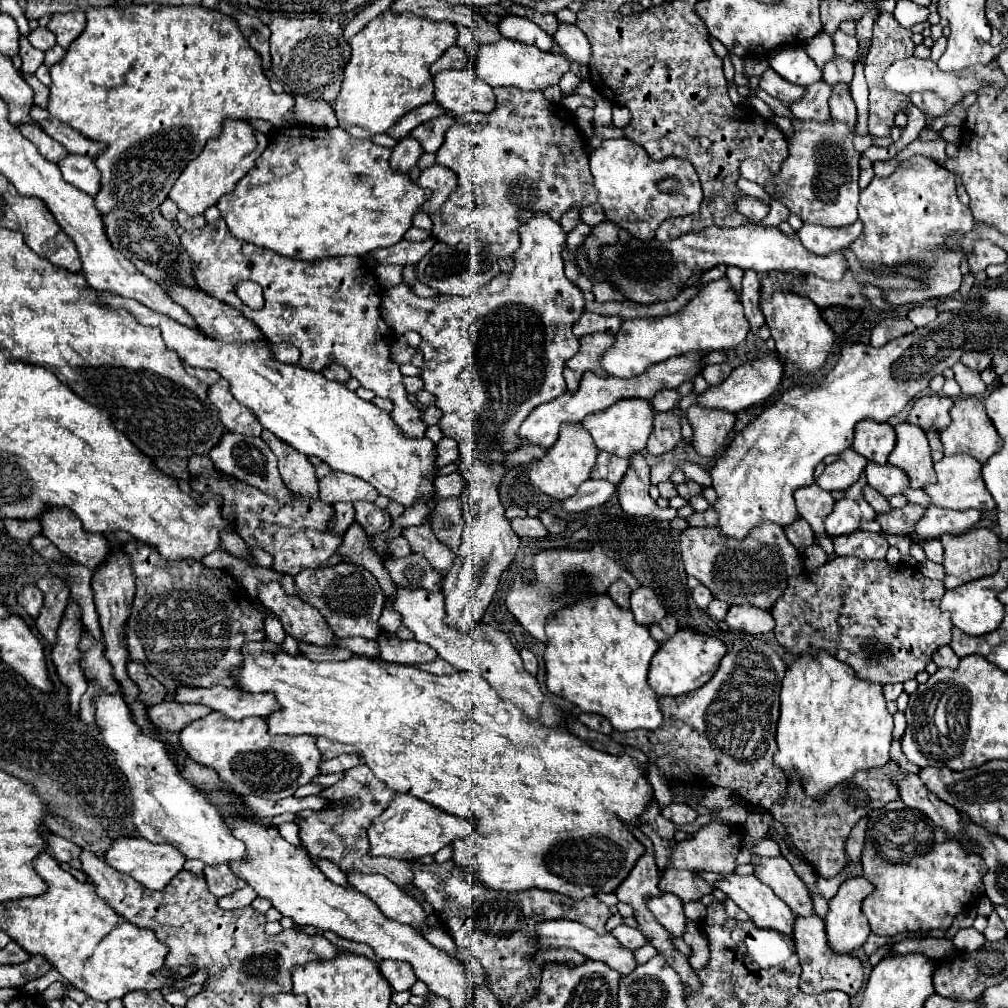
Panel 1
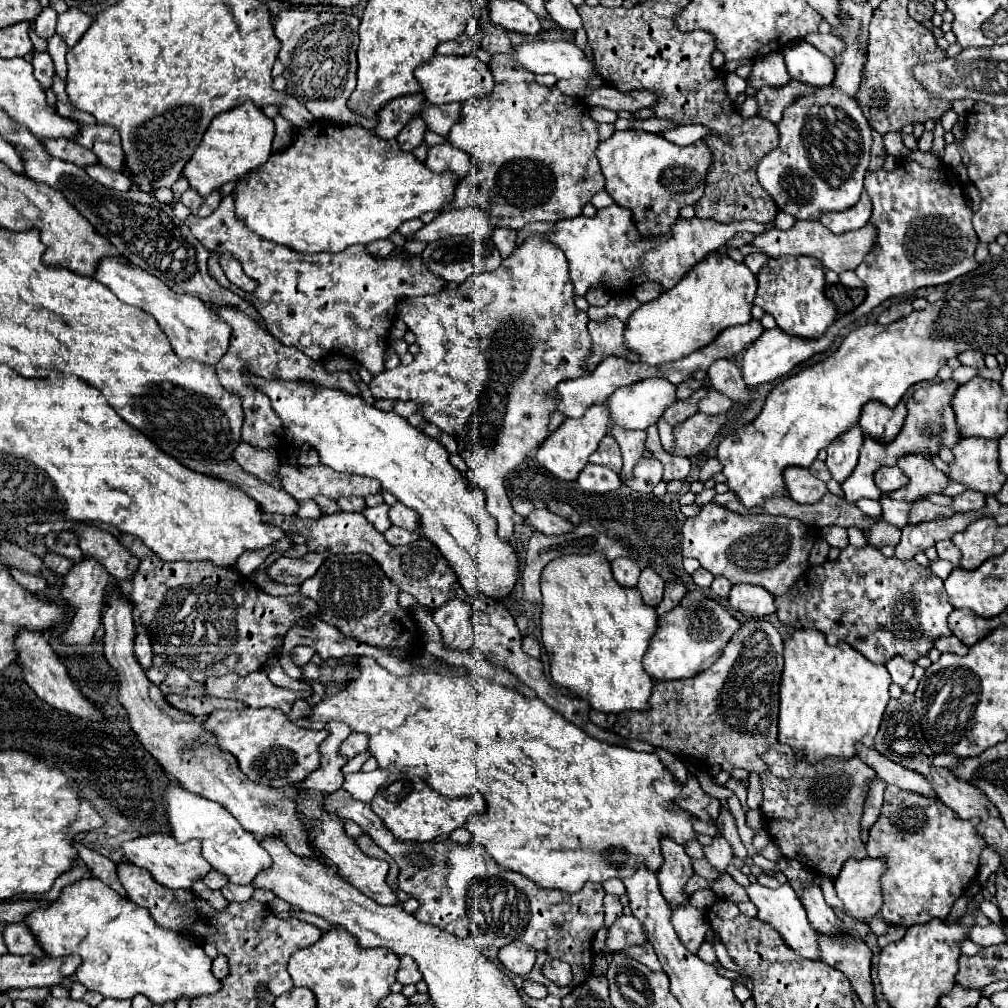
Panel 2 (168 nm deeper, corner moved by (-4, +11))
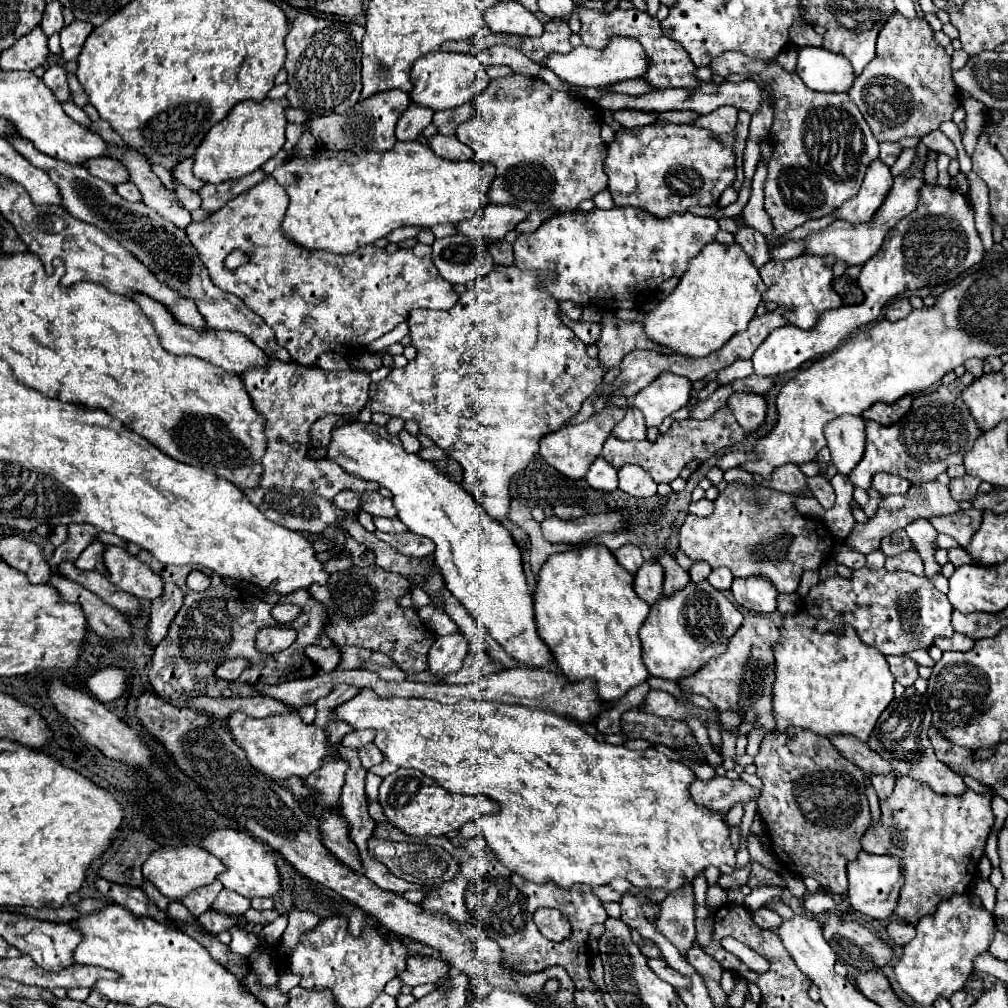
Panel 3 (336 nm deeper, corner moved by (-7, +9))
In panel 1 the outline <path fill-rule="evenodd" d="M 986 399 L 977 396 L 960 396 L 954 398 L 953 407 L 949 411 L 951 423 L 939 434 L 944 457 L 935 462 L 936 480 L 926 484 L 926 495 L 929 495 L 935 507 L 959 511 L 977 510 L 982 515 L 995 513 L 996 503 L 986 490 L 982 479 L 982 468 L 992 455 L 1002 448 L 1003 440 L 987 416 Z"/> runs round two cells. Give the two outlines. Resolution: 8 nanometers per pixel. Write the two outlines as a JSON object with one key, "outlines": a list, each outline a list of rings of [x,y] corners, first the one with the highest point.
{"outlines":[[[[960,396],[954,398],[953,407],[949,411],[951,423],[939,434],[944,455],[966,454],[985,464],[992,455],[1002,448],[1003,440],[987,416],[986,399],[977,396]]],[[[966,454],[944,455],[940,461],[935,462],[936,480],[933,484],[926,484],[926,495],[929,495],[935,507],[954,509],[959,511],[977,510],[982,515],[995,513],[996,503],[986,490],[982,479],[983,463]]]]}

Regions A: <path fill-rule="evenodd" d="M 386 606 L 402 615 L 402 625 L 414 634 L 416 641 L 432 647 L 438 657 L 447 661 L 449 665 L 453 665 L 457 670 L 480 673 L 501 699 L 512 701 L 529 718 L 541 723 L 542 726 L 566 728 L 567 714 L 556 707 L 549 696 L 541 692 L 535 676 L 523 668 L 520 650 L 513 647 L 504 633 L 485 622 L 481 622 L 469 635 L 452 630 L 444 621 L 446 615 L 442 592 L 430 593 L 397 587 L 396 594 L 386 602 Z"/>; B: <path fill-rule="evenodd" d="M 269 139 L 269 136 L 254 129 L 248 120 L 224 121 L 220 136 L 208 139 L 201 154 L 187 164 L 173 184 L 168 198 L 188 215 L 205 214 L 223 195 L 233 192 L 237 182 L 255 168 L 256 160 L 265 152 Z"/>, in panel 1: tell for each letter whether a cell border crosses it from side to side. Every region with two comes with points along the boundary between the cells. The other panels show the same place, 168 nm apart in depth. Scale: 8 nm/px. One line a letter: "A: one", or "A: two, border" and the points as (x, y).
A: one
B: one

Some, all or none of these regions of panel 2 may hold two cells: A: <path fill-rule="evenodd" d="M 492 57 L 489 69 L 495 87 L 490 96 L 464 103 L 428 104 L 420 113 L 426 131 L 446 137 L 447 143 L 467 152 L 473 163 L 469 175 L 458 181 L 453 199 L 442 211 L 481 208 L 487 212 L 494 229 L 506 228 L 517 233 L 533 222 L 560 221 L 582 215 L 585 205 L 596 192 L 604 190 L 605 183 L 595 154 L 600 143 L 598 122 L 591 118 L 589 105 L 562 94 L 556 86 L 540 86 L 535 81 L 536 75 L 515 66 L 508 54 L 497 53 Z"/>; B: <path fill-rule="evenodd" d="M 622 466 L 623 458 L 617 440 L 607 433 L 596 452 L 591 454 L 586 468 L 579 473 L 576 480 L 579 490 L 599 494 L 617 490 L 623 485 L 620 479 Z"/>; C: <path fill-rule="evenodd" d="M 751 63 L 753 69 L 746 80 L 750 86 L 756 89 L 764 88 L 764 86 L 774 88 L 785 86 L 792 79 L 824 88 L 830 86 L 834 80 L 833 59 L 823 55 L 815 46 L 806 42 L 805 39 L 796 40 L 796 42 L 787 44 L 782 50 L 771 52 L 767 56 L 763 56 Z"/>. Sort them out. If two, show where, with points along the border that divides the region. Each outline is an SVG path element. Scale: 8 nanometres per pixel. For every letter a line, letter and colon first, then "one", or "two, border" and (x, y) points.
A: two, border (462, 103), (458, 120), (450, 128), (447, 136)
B: two, border (589, 463), (606, 465), (619, 474)
C: two, border (781, 50), (784, 64), (792, 78)

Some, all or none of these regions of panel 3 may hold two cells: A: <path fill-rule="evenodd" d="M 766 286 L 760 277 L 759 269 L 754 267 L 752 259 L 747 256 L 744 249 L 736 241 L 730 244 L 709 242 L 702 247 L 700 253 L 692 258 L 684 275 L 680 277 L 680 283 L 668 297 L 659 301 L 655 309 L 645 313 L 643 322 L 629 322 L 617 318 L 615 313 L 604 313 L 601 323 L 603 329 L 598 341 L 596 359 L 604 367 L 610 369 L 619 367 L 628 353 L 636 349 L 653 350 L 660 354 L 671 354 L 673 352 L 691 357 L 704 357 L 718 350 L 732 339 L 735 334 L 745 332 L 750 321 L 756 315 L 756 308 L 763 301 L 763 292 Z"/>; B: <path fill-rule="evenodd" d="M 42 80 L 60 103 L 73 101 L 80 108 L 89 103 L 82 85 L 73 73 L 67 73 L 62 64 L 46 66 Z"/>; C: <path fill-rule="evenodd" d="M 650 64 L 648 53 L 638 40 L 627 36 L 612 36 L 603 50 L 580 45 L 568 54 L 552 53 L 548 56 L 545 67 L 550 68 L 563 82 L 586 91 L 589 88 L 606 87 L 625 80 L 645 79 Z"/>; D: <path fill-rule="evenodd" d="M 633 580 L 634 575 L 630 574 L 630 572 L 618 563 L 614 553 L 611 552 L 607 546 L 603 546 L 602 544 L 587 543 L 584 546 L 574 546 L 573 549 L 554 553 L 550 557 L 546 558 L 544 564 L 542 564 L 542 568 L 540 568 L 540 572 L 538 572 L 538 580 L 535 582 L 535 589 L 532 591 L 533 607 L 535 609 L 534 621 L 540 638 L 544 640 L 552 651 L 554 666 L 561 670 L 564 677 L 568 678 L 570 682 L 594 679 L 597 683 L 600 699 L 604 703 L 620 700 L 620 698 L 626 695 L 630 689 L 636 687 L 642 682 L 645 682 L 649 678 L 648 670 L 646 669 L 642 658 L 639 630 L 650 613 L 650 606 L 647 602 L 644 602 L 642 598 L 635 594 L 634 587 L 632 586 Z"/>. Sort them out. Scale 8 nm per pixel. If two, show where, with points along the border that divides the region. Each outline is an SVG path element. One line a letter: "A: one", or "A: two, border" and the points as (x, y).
A: two, border (643, 322), (644, 332), (649, 337), (657, 343), (668, 345), (674, 351)
B: two, border (67, 73), (68, 87), (71, 100)
C: one
D: one

